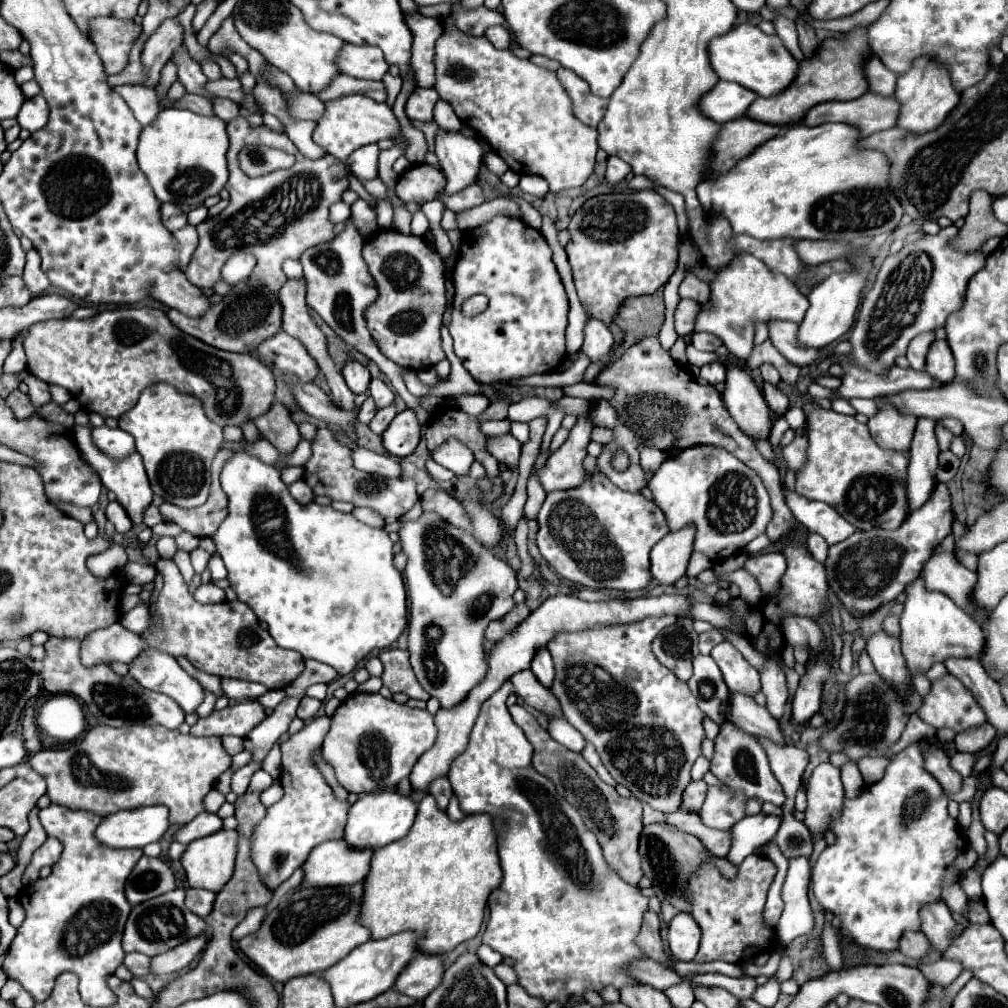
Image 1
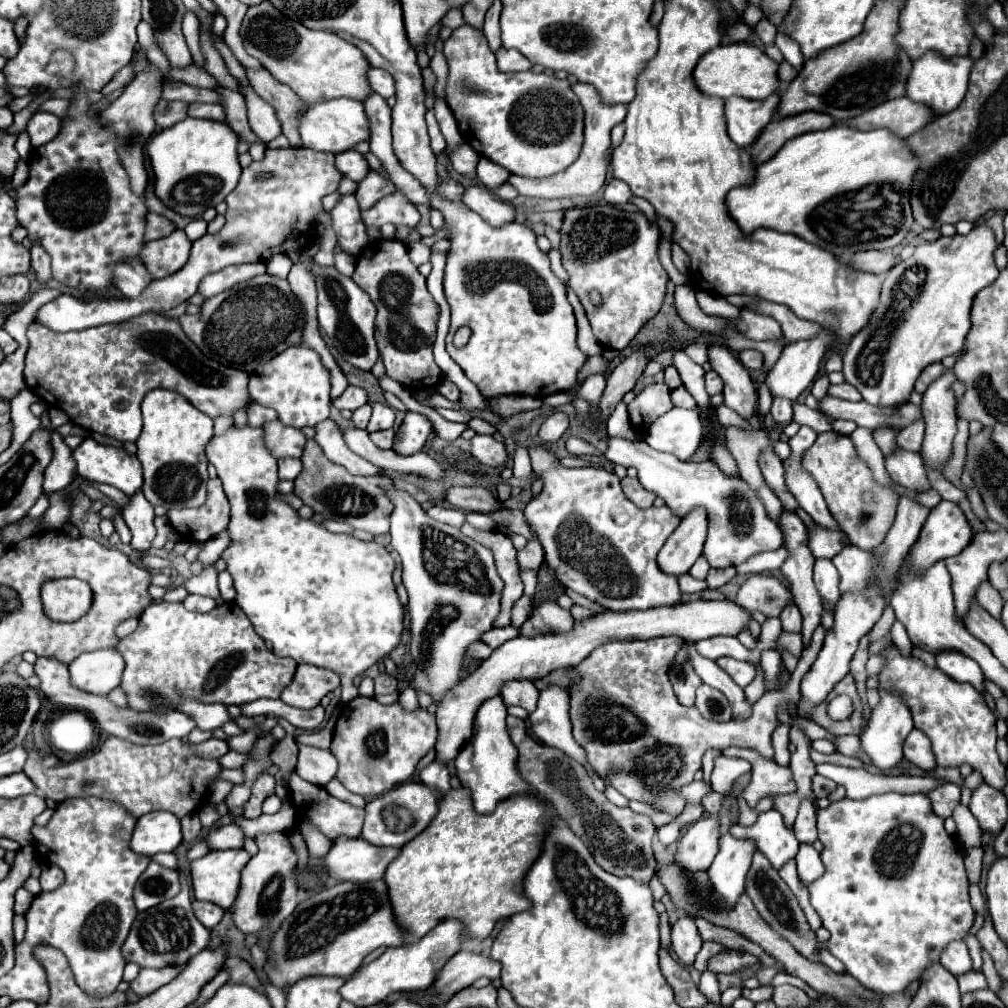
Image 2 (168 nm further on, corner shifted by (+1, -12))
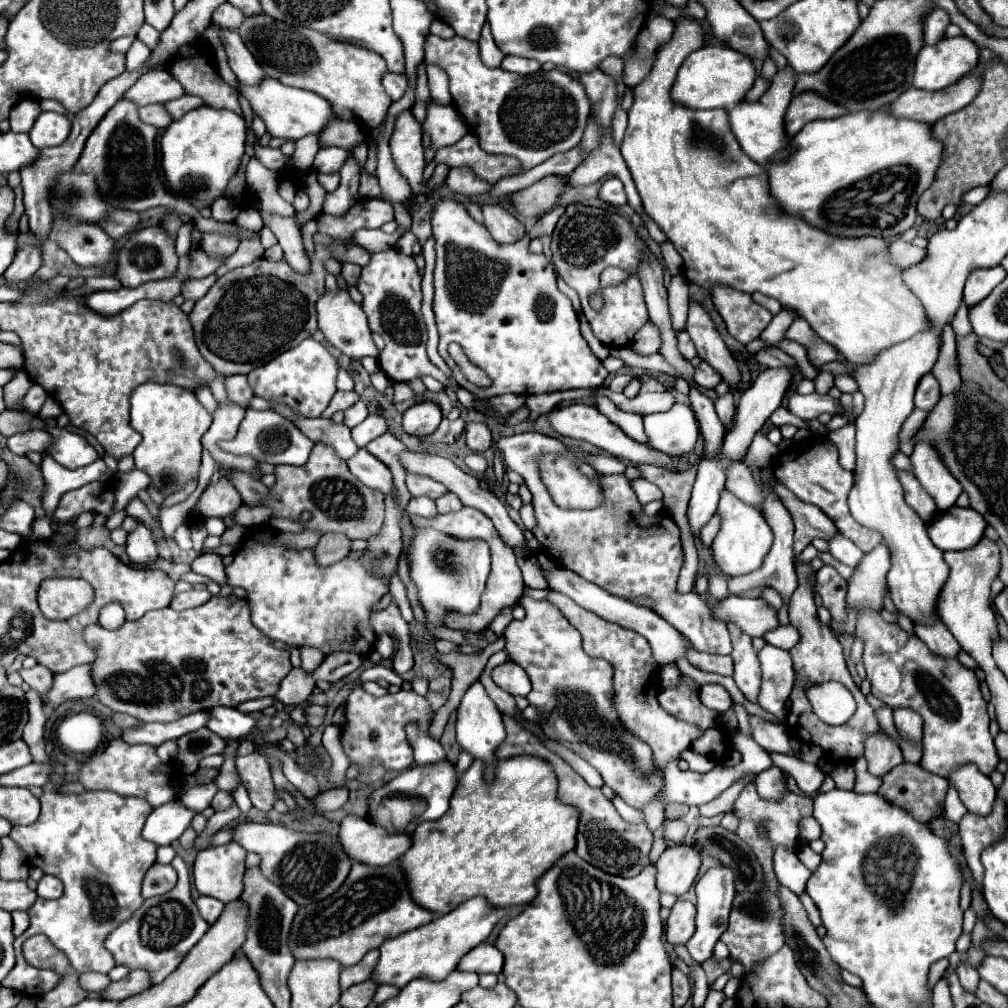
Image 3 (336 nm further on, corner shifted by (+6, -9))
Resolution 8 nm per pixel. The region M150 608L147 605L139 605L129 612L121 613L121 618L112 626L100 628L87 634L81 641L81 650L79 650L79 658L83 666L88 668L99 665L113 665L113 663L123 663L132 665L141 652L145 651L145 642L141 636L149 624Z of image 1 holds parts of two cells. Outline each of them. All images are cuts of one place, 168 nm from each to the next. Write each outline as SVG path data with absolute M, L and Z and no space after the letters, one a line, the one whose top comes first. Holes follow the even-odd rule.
M139 605L129 612L121 613L121 618L119 619L120 625L124 628L141 635L149 624L149 613L150 608L147 605Z
M118 621L87 634L81 641L79 658L88 668L113 663L132 665L132 661L145 651L144 646L141 635L124 628Z

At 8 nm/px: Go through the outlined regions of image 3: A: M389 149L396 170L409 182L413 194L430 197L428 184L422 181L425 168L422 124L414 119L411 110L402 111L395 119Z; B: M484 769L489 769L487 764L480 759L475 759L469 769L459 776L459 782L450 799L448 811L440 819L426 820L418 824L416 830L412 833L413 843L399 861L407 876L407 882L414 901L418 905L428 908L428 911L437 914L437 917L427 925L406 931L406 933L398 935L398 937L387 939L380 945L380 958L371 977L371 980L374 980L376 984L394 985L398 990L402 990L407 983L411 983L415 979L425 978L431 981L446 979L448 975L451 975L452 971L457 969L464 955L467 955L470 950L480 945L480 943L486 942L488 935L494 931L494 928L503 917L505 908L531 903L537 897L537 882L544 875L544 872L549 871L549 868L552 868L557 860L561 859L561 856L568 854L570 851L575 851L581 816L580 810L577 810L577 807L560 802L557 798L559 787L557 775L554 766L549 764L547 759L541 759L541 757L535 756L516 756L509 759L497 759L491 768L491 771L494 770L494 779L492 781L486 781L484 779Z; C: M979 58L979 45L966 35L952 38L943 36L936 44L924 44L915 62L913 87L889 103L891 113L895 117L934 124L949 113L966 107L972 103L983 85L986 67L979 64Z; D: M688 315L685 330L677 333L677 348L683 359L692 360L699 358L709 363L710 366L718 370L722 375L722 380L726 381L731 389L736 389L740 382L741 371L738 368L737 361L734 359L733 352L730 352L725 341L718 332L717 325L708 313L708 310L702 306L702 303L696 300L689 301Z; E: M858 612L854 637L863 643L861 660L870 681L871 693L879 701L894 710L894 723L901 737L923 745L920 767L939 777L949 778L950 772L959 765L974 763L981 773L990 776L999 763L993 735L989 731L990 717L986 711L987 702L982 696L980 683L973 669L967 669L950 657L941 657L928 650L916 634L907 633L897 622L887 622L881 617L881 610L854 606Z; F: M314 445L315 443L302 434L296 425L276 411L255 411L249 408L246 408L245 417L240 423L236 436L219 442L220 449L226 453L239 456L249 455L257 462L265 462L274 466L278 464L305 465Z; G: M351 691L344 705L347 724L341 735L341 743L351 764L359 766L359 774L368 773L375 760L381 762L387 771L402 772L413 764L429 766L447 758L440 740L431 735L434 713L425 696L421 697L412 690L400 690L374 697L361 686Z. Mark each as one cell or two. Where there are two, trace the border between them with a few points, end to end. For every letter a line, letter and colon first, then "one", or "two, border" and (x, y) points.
A: one
B: two, border (503, 909), (495, 907), (479, 895), (472, 896), (437, 916)
C: two, border (979, 64), (944, 89), (932, 91), (913, 87)
D: two, border (685, 329), (695, 347), (697, 357)
E: two, border (893, 709), (895, 707), (908, 707), (920, 716), (922, 720), (921, 741)
F: one
G: two, border (429, 728), (421, 727), (416, 722), (411, 722), (404, 729), (415, 763)

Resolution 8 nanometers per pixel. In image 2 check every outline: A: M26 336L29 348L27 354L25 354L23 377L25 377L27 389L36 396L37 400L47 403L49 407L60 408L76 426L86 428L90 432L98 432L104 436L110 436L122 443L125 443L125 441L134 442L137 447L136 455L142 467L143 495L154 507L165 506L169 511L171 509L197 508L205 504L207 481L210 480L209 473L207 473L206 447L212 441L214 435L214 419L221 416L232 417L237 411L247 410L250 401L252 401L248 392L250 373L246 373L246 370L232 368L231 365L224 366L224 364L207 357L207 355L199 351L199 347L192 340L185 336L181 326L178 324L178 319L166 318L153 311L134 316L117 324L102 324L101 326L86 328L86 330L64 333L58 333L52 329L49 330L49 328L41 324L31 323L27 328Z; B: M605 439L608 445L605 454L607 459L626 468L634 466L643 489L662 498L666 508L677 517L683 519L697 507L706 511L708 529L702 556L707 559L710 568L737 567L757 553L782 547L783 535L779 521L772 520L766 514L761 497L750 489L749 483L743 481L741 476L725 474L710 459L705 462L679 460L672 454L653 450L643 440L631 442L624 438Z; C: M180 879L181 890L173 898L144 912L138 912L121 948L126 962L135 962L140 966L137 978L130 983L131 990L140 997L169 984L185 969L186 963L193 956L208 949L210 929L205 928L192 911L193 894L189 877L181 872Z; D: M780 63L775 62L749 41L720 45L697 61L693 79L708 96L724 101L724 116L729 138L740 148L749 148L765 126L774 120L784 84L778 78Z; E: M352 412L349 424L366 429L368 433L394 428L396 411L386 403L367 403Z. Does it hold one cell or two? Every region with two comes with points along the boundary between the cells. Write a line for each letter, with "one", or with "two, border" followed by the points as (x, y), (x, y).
A: two, border (213, 419), (177, 391), (163, 387), (153, 388), (139, 404), (141, 429), (134, 442)
B: one
C: two, border (184, 965), (180, 963), (165, 965), (160, 968), (142, 967), (140, 969)
D: two, border (779, 91), (765, 99), (758, 100), (730, 96), (724, 101)
E: two, border (371, 403), (371, 414), (366, 429)

